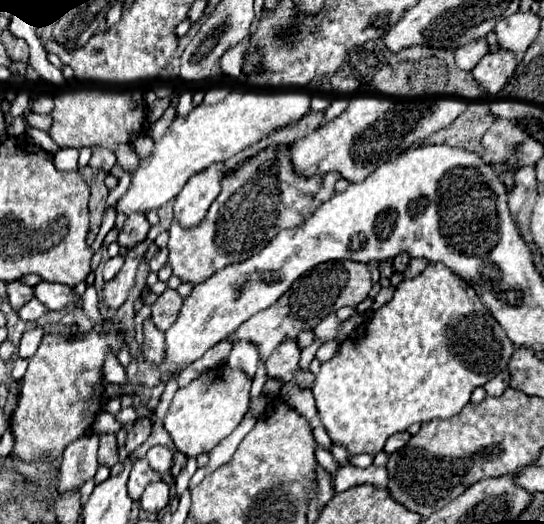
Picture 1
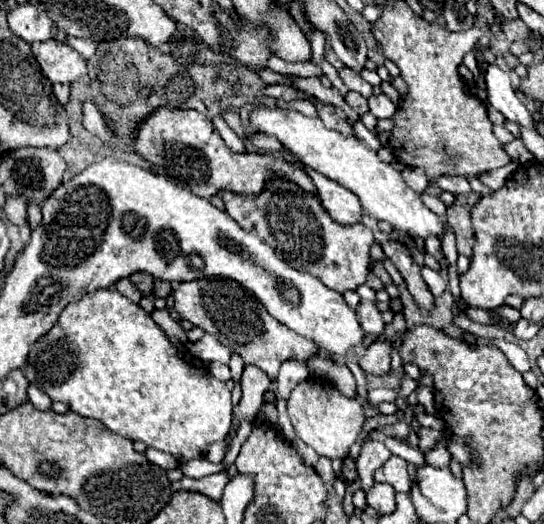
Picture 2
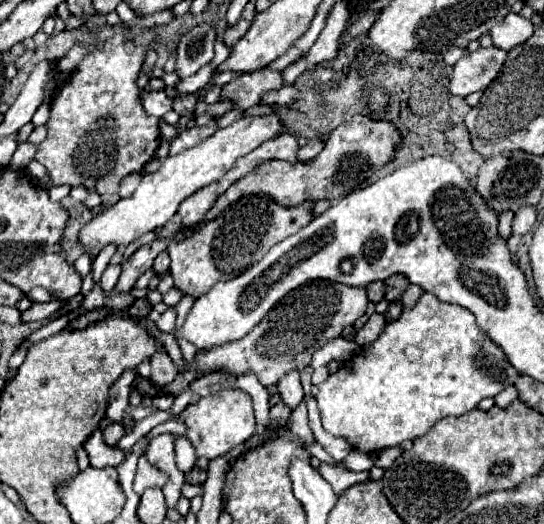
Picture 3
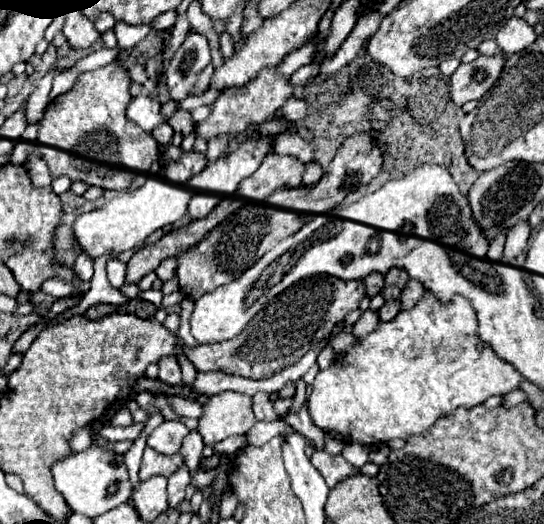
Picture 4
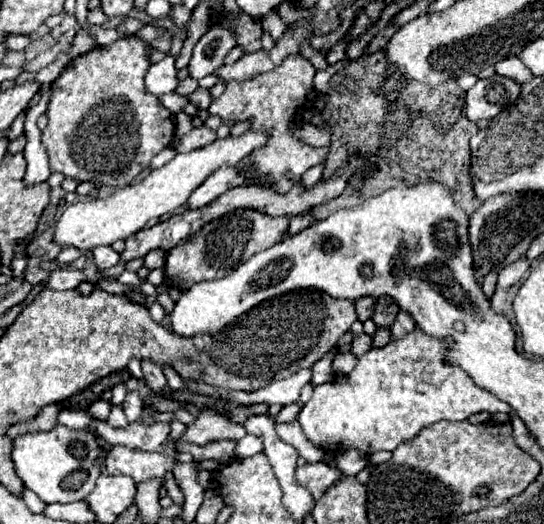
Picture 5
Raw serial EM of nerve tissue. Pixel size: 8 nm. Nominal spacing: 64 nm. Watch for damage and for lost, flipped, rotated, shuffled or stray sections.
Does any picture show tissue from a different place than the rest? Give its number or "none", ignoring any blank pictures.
none

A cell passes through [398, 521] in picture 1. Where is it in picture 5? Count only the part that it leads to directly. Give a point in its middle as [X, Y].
[342, 513]

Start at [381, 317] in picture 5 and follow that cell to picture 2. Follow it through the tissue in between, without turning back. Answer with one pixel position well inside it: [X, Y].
[143, 281]

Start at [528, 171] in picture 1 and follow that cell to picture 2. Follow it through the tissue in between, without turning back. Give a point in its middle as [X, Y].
[15, 208]

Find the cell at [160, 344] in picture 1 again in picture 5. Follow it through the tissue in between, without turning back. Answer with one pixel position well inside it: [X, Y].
[156, 381]

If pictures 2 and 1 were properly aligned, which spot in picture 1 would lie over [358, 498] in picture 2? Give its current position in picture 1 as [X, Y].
[171, 499]

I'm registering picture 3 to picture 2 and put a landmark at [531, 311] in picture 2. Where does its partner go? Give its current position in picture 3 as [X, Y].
[13, 300]

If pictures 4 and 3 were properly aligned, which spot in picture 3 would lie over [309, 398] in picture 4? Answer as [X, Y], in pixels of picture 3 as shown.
[314, 406]

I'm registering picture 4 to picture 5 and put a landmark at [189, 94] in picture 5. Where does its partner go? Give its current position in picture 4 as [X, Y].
[168, 123]

